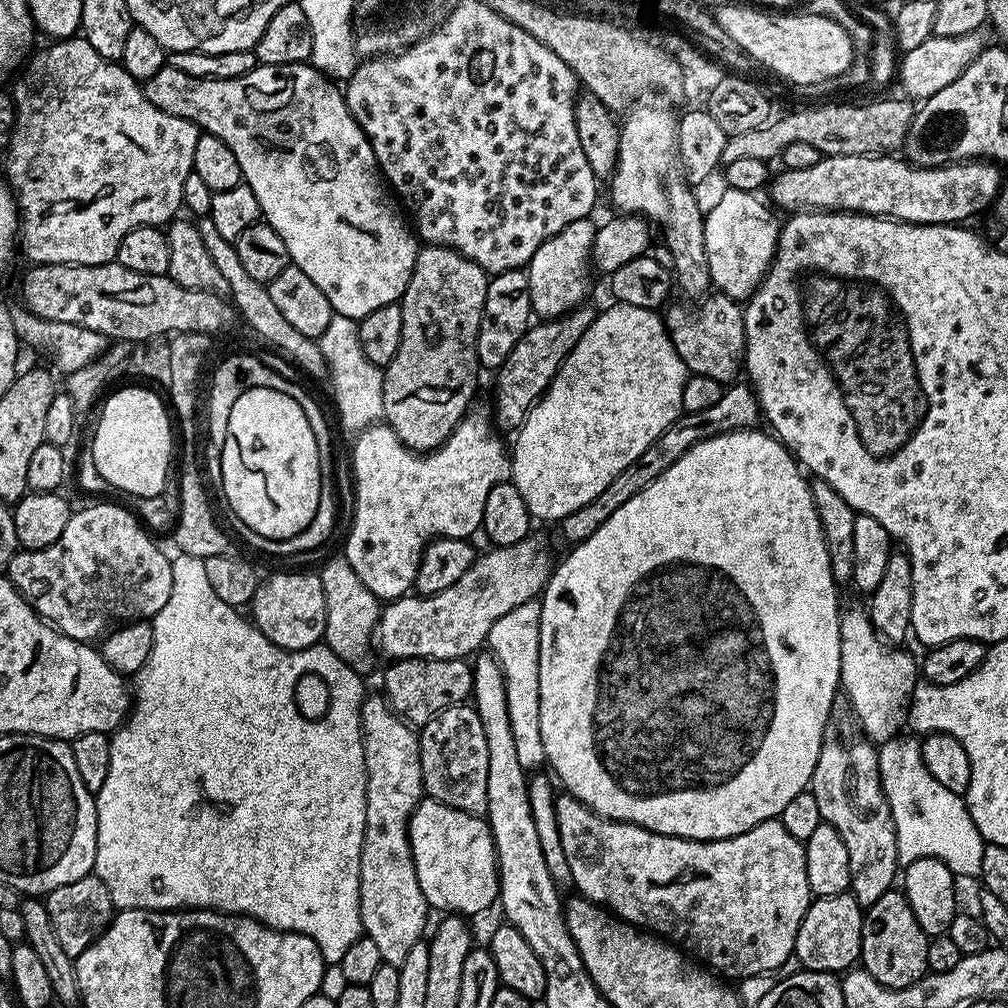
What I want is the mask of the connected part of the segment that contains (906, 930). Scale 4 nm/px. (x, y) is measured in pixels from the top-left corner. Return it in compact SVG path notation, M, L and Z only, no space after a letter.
M903 891L887 892L865 911L859 963L875 980L882 982L882 986L905 988L928 972L926 946L929 939L922 926L918 926L918 918L914 918L914 910L910 910Z

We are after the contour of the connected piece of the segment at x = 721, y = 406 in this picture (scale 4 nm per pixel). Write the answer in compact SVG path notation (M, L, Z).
M736 382L725 387L722 399L715 406L697 412L684 412L656 441L646 446L645 452L634 458L634 462L630 462L630 466L626 466L626 470L622 470L622 474L618 474L618 478L614 478L614 482L610 482L610 486L606 486L606 490L602 490L602 494L594 498L594 502L586 502L586 506L574 510L574 514L559 521L558 528L561 534L572 546L590 538L590 534L594 534L594 530L598 530L598 526L602 526L602 522L606 522L606 518L610 518L610 514L618 510L618 506L626 506L626 502L630 502L634 494L646 490L646 486L650 486L650 482L654 482L662 473L670 470L670 466L674 466L674 462L678 462L678 458L682 458L686 450L698 446L698 442L706 438L714 438L742 428L755 429L756 419L759 421L761 416L756 394L747 383Z

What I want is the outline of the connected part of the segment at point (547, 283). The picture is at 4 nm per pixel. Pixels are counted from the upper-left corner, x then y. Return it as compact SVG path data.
M591 219L570 222L566 230L554 234L534 254L526 266L530 282L530 302L537 317L564 316L571 308L579 308L588 296L588 272L592 263L592 243L597 225Z

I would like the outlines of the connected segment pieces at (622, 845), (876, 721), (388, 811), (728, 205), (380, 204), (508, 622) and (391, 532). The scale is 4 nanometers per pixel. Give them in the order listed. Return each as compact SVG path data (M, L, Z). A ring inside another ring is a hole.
M560 794L556 798L556 821L558 822L558 834L562 834L562 850L566 850L566 862L570 862L572 884L574 888L580 891L577 893L583 899L607 908L609 912L619 916L627 924L641 930L647 930L649 933L679 946L685 953L693 954L692 952L696 952L697 957L695 956L695 959L701 965L711 969L713 973L724 978L729 978L728 976L743 978L764 973L775 973L788 958L794 955L798 926L814 897L806 878L804 845L794 838L794 834L790 834L790 830L786 830L786 826L780 824L779 819L764 820L758 826L725 840L684 840L680 836L663 836L657 832L651 832L650 829L637 824L624 824L620 820L605 820L604 817L591 812L587 806L572 796Z
M863 607L852 608L840 618L840 654L839 672L841 689L846 692L849 707L861 727L861 731L872 740L881 744L901 733L901 726L907 721L907 707L913 690L918 683L920 668L915 660L906 652L887 652L885 641L877 632L867 611Z
M369 695L360 706L360 725L364 731L364 757L368 789L366 790L366 830L362 842L360 859L360 917L364 927L363 935L374 938L378 951L382 953L385 964L399 966L406 954L415 944L421 943L420 936L429 927L430 909L418 886L418 874L414 870L414 858L410 850L408 837L408 820L414 809L425 799L422 776L422 762L419 756L420 737L417 729L408 721L393 712L383 695Z
M725 187L723 191L716 205L707 209L704 217L706 258L710 262L713 285L731 300L744 302L764 281L772 265L782 224L768 213L769 205L764 205L759 195L730 187Z
M257 63L256 67L250 69L246 74L225 80L187 76L177 68L166 66L162 70L158 70L158 74L153 80L143 81L142 87L148 101L154 106L158 106L158 110L162 110L166 114L174 114L174 118L186 118L190 122L194 122L201 133L222 138L222 142L226 142L226 146L230 146L230 150L234 150L234 158L238 158L238 166L242 166L243 183L248 184L250 190L254 190L254 198L258 198L263 223L278 230L278 238L282 238L282 242L286 242L289 261L298 265L302 274L307 274L310 282L314 282L314 286L318 286L318 290L322 290L322 294L326 294L326 298L330 298L330 306L335 315L345 316L358 322L366 314L378 310L378 306L395 304L403 297L414 270L418 237L410 227L397 197L390 191L363 128L358 126L358 122L350 114L344 101L343 91L328 77L316 71L311 63L283 64L282 66Z
M531 600L510 610L510 614L502 614L502 618L498 618L494 626L490 626L486 641L487 651L496 659L496 664L504 675L506 706L510 710L510 731L514 734L518 762L525 770L536 770L532 768L545 763L540 721L540 687L538 686L541 622L540 600Z
M473 406L460 419L458 426L450 434L450 438L446 438L446 442L442 442L437 448L433 448L432 451L423 454L414 452L411 448L406 447L398 438L398 434L394 434L394 430L389 428L387 423L384 422L373 424L371 428L365 428L363 432L355 437L356 445L352 448L352 472L356 475L356 517L353 518L352 529L348 532L348 552L346 551L346 559L358 574L360 581L366 586L366 590L373 592L377 600L381 602L398 600L415 585L418 566L424 553L424 547L432 540L438 540L442 536L467 540L475 537L475 532L477 535L481 531L482 510L486 510L486 498L490 495L490 490L494 490L496 484L511 481L512 478L512 457L506 444L504 448L499 435L501 436L501 433L498 431L489 409L487 412L484 408Z

